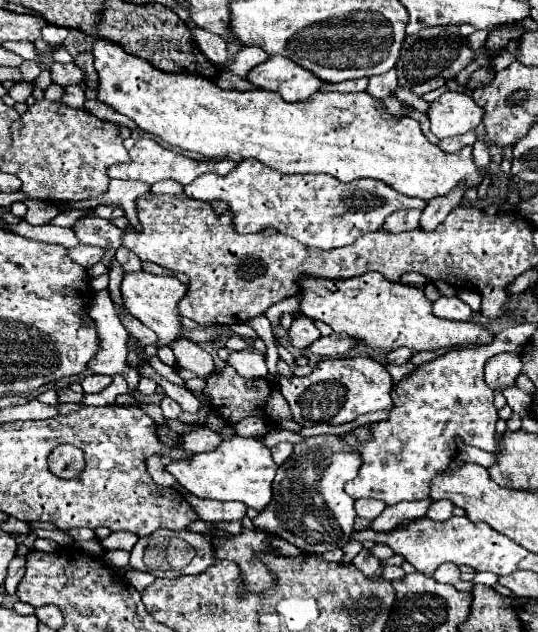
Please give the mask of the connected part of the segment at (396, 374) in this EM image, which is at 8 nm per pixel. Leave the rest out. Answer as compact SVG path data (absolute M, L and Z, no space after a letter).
M386 364L386 370L390 372L392 380L394 380L394 382L398 382L398 380L402 380L402 376L404 376L404 374L412 372L412 370L414 370L414 366L412 366L412 364L404 364L404 366L394 366L394 364Z

